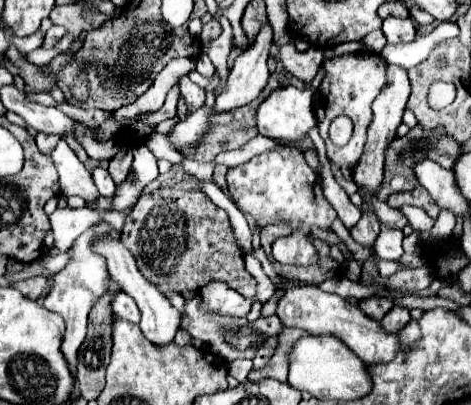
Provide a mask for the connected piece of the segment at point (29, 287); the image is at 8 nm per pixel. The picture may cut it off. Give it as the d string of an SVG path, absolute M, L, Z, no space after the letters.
M33 277L33 279L27 279L27 281L19 281L17 289L23 291L23 295L27 295L31 299L39 299L39 297L47 295L49 277Z

